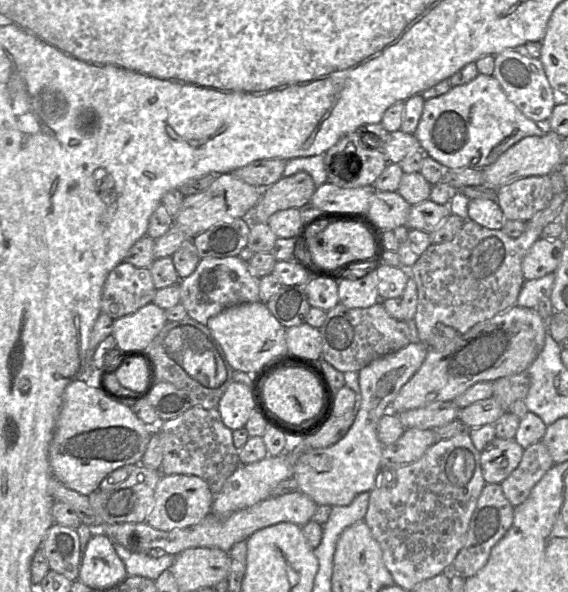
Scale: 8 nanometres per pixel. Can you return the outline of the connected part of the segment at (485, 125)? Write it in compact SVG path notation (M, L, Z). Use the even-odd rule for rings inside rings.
M479 73L472 81L459 86L451 87L445 94L441 94L437 97L433 97L425 100L421 118L419 120L417 129L414 133L415 137L420 143L420 149L425 155L430 156L440 164L444 165L448 169L483 169L486 166L492 164L497 158L504 153L509 147L517 143L527 136L543 136L549 129L546 123L534 122L527 118L507 97L499 82L493 75L484 75Z

